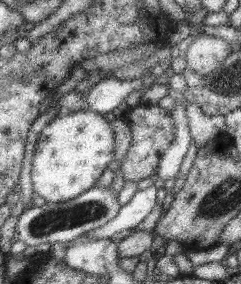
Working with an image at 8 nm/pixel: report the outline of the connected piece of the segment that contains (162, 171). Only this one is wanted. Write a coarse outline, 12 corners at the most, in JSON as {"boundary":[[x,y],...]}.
{"boundary":[[173,104],[174,139],[159,159],[155,177],[169,185],[192,141],[186,109]]}

